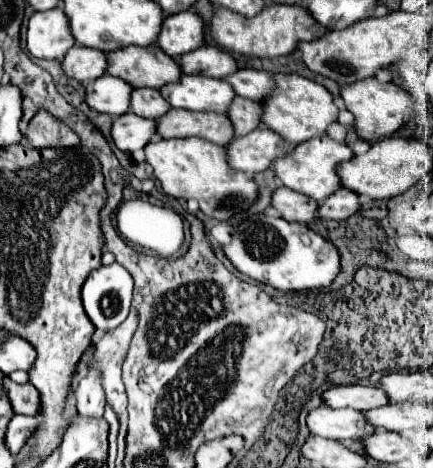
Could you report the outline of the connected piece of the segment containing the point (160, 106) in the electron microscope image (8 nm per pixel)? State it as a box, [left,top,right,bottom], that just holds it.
[130,88,168,118]

